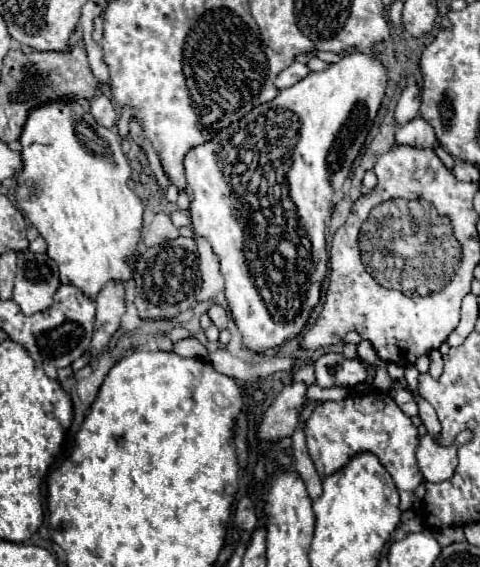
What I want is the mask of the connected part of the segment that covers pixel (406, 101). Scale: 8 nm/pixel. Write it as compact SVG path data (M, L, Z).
M408 84L396 104L394 112L394 122L396 124L406 124L418 116L420 110L420 88L416 84Z

